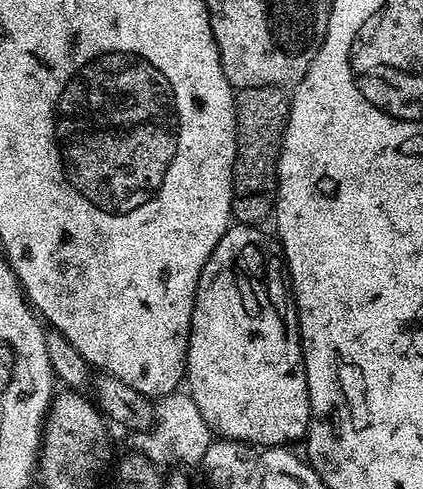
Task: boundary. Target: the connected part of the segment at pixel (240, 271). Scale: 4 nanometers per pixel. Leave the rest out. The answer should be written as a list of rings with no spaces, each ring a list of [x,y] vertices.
[[[231,225],[224,233],[224,237],[220,237],[216,249],[212,249],[212,257],[208,257],[208,261],[200,273],[200,281],[196,289],[196,301],[192,309],[192,325],[188,337],[184,383],[192,401],[196,401],[196,409],[200,409],[204,421],[209,425],[215,436],[221,437],[223,440],[257,445],[259,448],[265,449],[294,445],[297,439],[299,442],[309,431],[312,416],[310,414],[308,381],[306,380],[306,370],[302,360],[302,338],[298,335],[298,308],[294,306],[288,279],[284,274],[284,259],[280,254],[280,244],[277,238],[270,236],[269,239],[264,232],[258,230],[262,229],[254,225]]]

